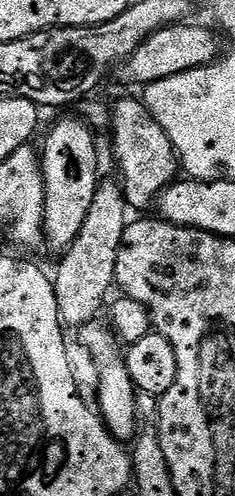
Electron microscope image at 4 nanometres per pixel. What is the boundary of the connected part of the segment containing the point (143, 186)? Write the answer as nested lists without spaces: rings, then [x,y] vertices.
[[[139,98],[120,99],[111,108],[112,147],[116,150],[116,159],[120,162],[120,175],[124,188],[124,200],[129,208],[144,213],[147,207],[151,208],[171,183],[178,179],[178,160],[176,150],[166,137],[162,125],[148,112],[147,107]]]

